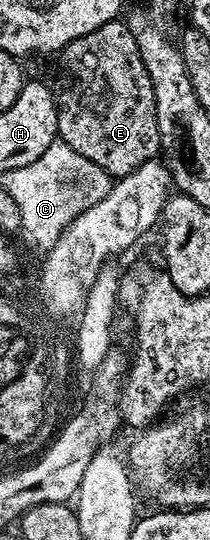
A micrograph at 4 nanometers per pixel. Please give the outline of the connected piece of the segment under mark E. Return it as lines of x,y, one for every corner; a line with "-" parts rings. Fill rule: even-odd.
125,20
88,31
62,48
57,57
58,86
52,90
58,108
58,137
68,147
114,179
128,175
159,152
160,138
152,131
147,114
142,114
142,101
152,97
150,76

